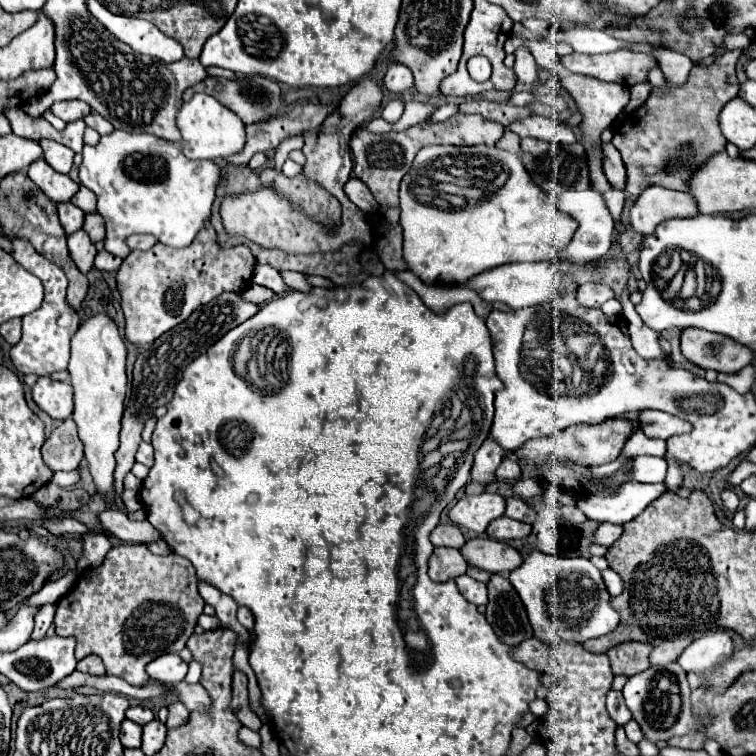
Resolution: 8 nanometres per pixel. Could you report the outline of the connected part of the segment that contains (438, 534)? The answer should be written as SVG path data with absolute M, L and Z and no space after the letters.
M437 525L431 533L431 543L435 547L461 549L465 545L465 537L461 535L459 527L455 527L455 525Z

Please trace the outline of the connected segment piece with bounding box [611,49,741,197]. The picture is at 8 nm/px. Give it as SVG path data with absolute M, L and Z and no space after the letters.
M729 51L717 57L709 67L693 67L687 83L677 89L665 89L661 69L649 71L653 91L639 111L625 117L611 143L621 151L627 169L625 191L639 197L647 187L661 185L667 189L689 191L689 177L717 151L723 151L727 139L719 127L719 113L725 103L737 97L739 83L735 65L741 51Z

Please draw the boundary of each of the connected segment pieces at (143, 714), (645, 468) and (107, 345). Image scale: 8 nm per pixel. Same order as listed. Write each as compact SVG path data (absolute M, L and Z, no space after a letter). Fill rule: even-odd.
M129 707L127 709L127 719L133 721L133 723L137 723L137 725L147 725L149 721L155 719L155 715L147 707Z
M635 457L631 461L631 473L637 481L649 483L649 481L663 481L667 473L667 461L661 457Z
M105 313L91 315L83 321L77 333L71 337L71 359L67 365L73 393L75 411L73 419L79 429L79 437L85 445L85 457L89 461L89 471L97 485L99 495L113 505L113 471L115 471L115 451L119 449L119 429L123 415L123 401L127 389L125 375L127 349L119 335L117 325Z

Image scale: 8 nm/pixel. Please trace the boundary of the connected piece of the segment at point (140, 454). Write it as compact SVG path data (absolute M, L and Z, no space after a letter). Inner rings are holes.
M141 443L141 447L137 449L137 455L135 455L135 461L151 467L153 465L153 447L149 443Z

